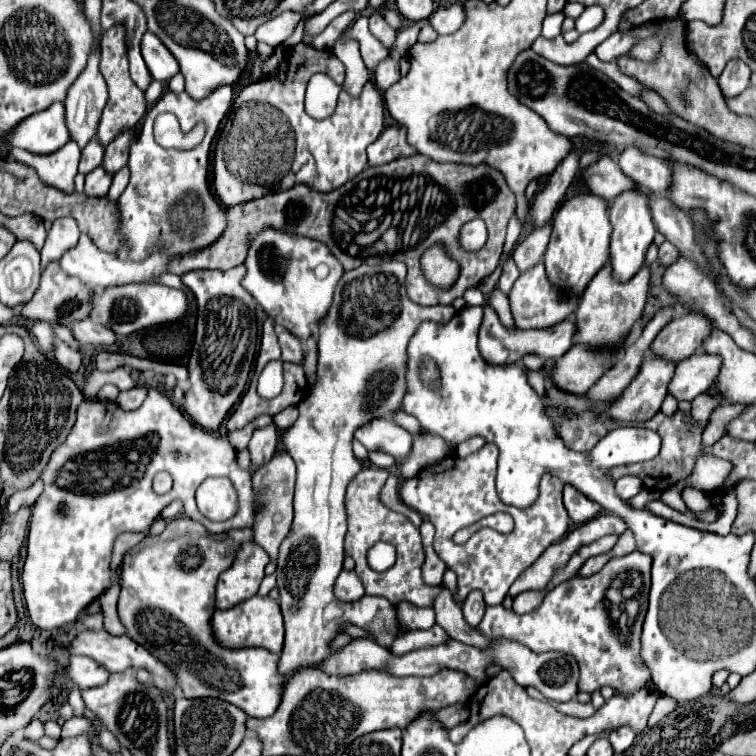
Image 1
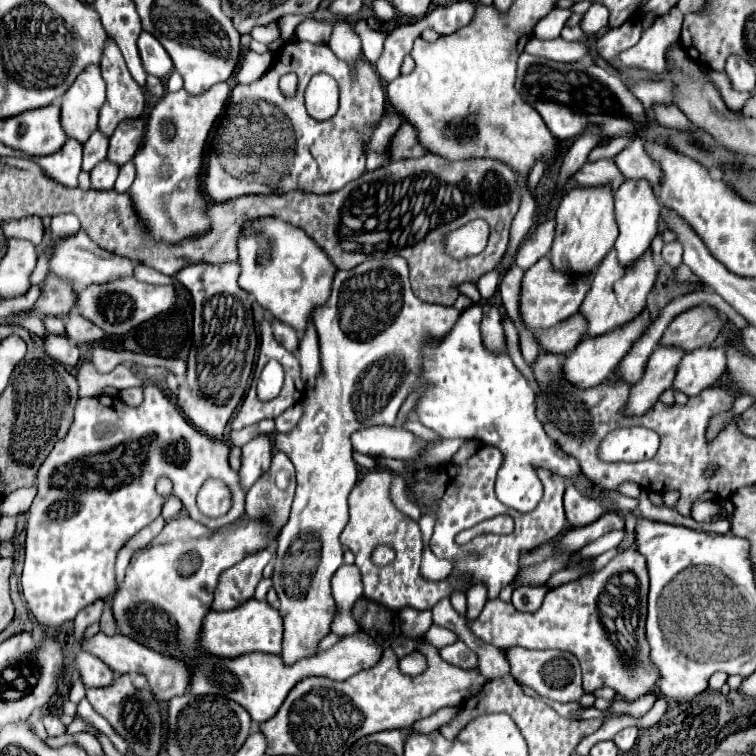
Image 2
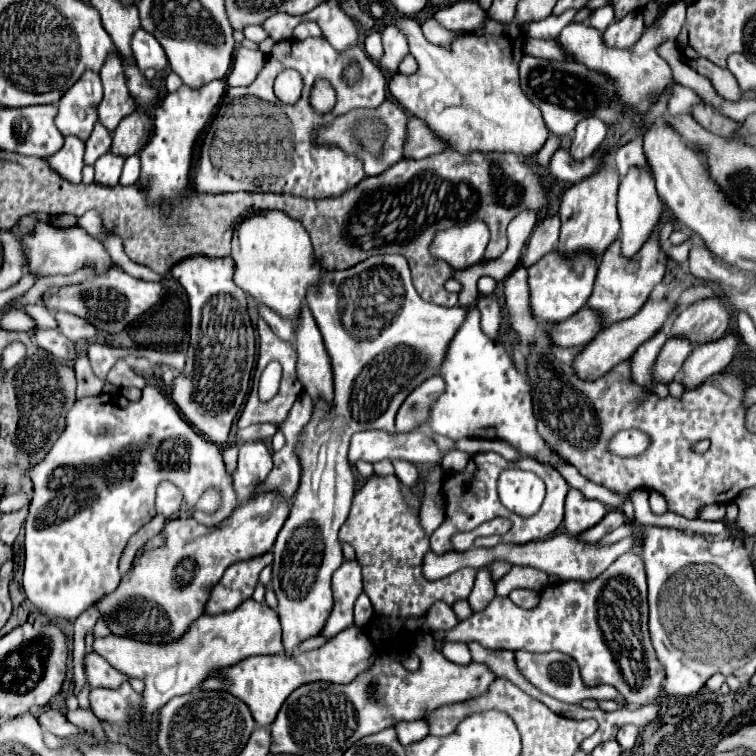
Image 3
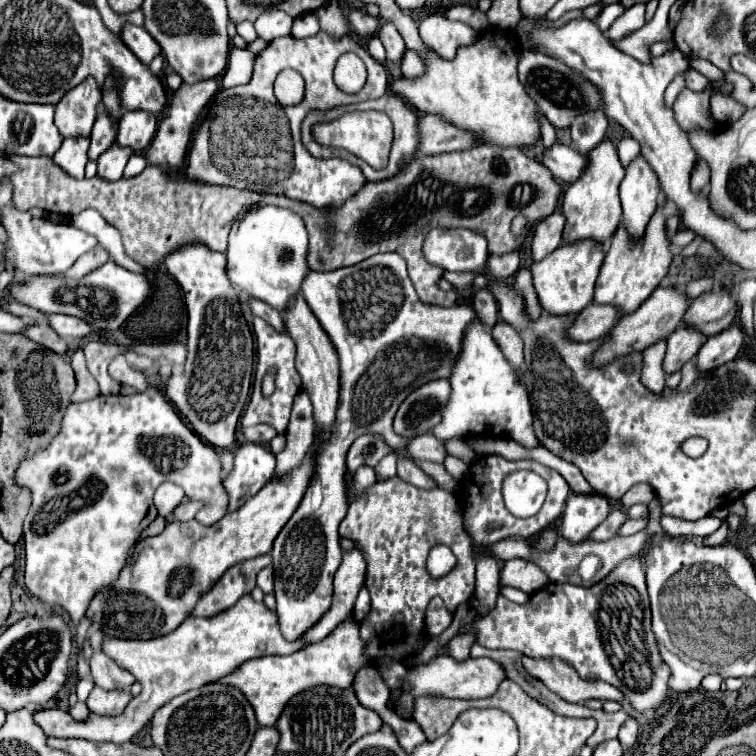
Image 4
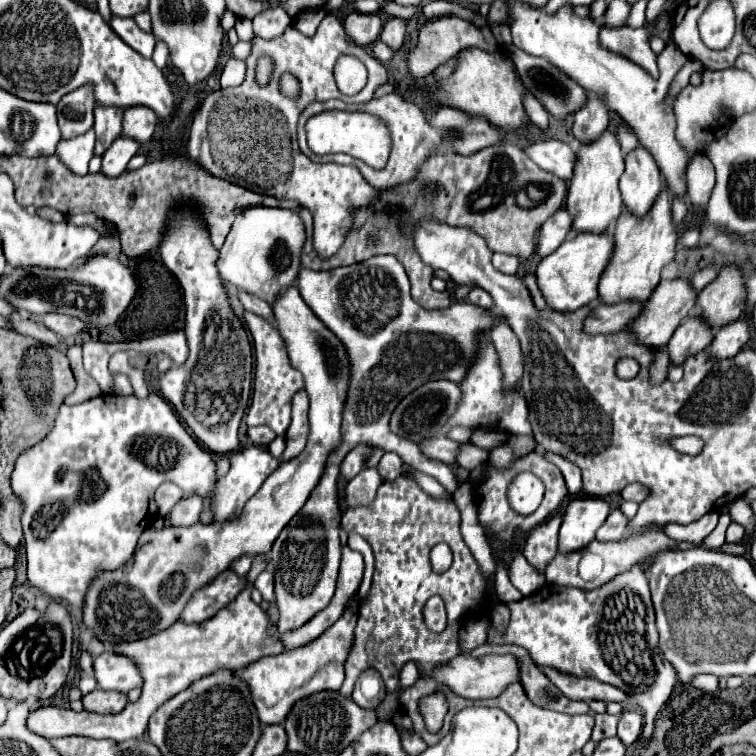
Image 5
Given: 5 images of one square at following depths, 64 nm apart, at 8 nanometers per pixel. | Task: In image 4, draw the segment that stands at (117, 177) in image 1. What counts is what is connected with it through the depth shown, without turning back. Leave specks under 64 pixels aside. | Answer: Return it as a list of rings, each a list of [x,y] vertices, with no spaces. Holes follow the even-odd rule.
[[[132,154],[126,168],[124,168],[124,178],[134,178],[146,168],[146,160],[142,154]]]

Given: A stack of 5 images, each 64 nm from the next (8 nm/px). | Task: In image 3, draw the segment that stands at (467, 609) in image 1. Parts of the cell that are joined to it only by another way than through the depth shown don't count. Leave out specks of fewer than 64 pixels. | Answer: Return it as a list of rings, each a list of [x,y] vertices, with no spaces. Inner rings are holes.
[[[482,568],[482,570],[476,574],[474,588],[472,588],[470,596],[468,596],[468,602],[470,602],[472,612],[480,612],[482,608],[486,608],[488,602],[490,602],[494,596],[496,596],[496,594],[494,594],[494,582],[490,580],[488,570]]]

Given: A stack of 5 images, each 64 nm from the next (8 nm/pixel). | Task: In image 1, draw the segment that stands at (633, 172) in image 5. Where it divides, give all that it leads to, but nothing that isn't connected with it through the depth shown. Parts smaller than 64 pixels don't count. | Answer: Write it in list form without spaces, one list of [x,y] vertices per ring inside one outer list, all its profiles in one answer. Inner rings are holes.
[[[624,192],[622,196],[618,196],[610,208],[608,208],[608,216],[610,216],[610,224],[612,224],[612,240],[610,240],[610,268],[612,268],[612,276],[618,282],[628,282],[642,266],[644,266],[644,256],[648,246],[654,240],[656,228],[652,224],[650,218],[650,208],[648,208],[648,198],[640,192]]]

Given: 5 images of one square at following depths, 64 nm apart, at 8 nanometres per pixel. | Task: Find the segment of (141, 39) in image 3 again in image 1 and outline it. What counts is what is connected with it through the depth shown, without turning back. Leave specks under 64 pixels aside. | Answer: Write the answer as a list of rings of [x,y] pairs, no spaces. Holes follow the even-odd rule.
[[[146,32],[142,38],[142,56],[152,78],[158,82],[168,82],[172,76],[180,72],[178,60],[164,46],[164,42],[152,32]]]

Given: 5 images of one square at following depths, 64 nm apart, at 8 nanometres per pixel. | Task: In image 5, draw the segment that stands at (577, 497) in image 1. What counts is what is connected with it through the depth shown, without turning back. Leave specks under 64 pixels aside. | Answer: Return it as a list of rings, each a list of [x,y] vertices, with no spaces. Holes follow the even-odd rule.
[[[574,498],[564,508],[560,552],[572,552],[584,548],[594,540],[596,530],[610,514],[610,506],[604,498]]]

